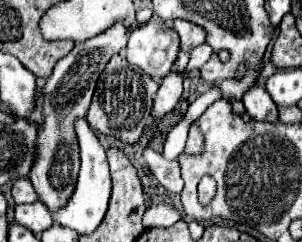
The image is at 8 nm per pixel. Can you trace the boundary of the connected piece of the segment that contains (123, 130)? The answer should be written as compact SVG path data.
M114 55L106 65L104 73L100 75L86 119L90 127L100 133L118 135L126 143L136 143L144 131L144 125L150 121L150 109L156 91L158 91L158 83L152 77L140 73L140 69L128 63L128 59L124 59L122 55Z

